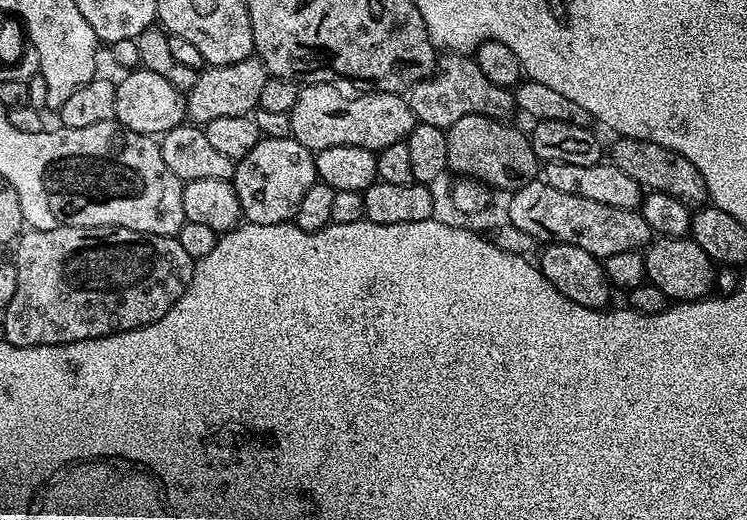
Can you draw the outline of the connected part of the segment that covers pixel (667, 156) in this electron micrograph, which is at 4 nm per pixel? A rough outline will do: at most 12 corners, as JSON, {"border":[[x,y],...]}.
{"border":[[629,136],[610,162],[641,189],[693,210],[708,200],[698,166]]}

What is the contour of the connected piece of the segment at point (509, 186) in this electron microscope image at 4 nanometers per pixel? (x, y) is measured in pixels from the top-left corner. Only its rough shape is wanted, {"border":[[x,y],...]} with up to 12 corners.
{"border":[[466,114],[446,129],[460,178],[504,194],[537,179],[527,131]]}

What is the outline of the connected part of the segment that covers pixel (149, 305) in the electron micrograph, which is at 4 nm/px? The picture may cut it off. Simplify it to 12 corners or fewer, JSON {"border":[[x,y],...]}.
{"border":[[25,231],[4,336],[25,348],[158,322],[175,236]]}

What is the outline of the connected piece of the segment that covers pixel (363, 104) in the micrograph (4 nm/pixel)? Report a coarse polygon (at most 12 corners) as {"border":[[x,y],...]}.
{"border":[[305,84],[292,139],[381,152],[418,122],[407,99]]}

